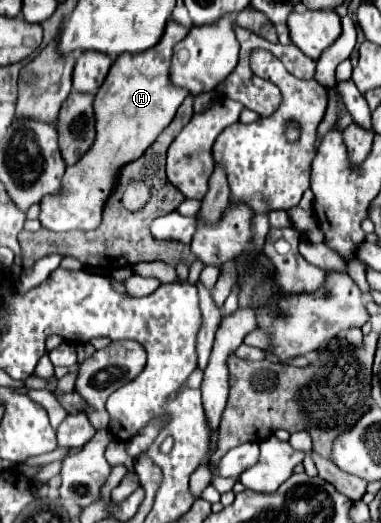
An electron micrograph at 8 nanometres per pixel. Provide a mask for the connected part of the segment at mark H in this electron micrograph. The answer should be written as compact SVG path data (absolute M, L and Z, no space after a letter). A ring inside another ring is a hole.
M170 21L162 39L144 53L122 53L116 57L106 81L94 99L96 115L96 139L94 145L76 161L66 167L62 177L62 191L48 195L40 201L40 223L50 231L96 229L102 221L104 203L116 189L120 169L144 155L144 151L158 139L164 127L176 115L176 109L188 97L186 89L174 87L168 79L172 47L182 41L188 29L176 21Z

